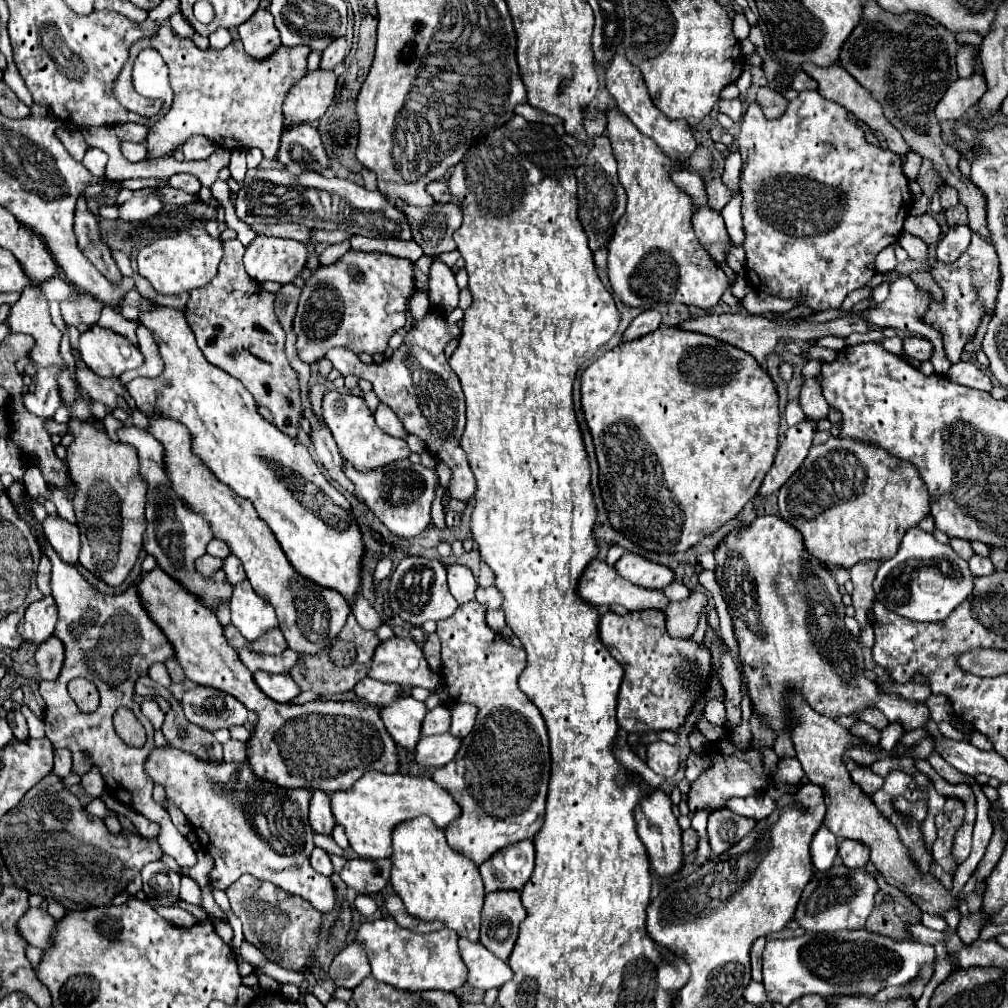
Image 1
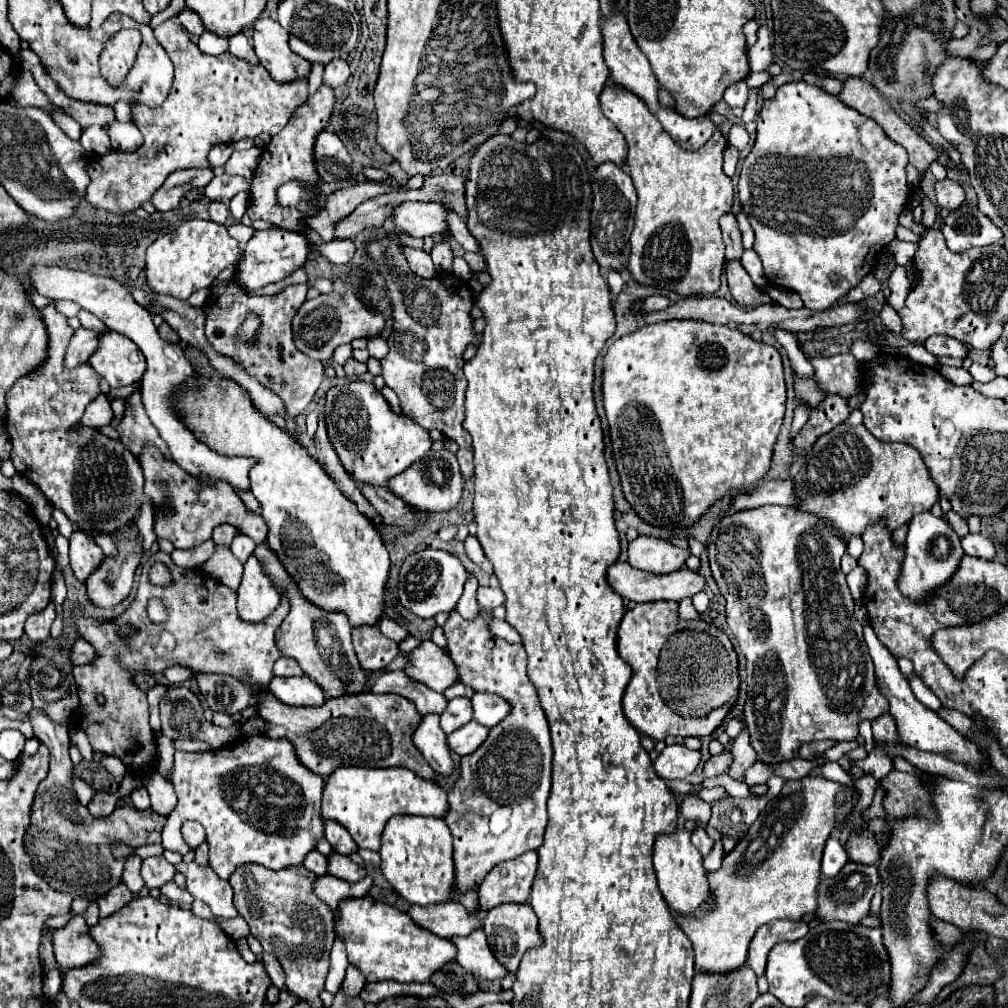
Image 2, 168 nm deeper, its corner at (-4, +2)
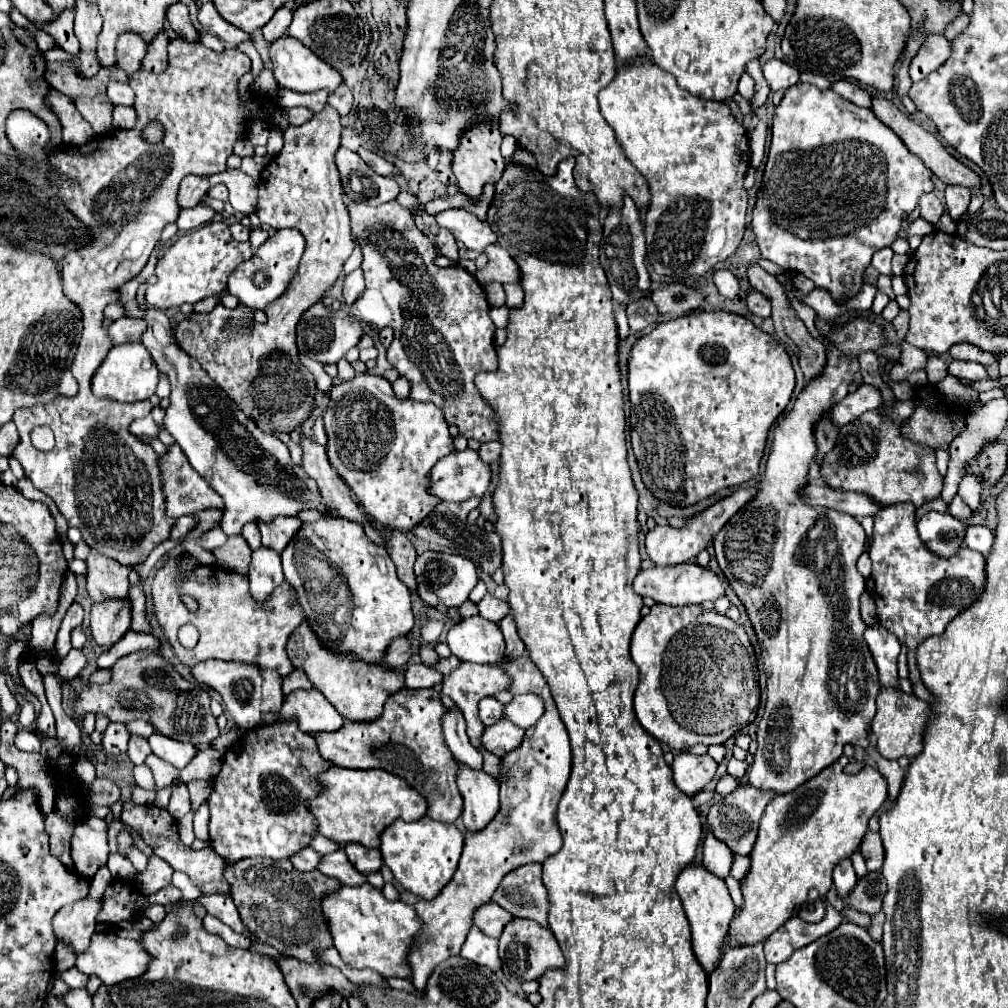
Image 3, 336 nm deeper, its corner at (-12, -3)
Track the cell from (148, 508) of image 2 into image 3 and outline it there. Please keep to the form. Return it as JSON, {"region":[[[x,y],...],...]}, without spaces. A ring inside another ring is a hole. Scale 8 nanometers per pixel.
{"region":[[[178,444],[168,446],[168,452],[164,456],[158,456],[160,466],[160,478],[162,478],[162,490],[166,498],[166,516],[180,518],[186,514],[192,514],[196,510],[208,510],[208,508],[220,508],[222,510],[222,498],[206,484],[202,482],[202,476],[192,470],[192,466],[186,462],[186,456],[182,454]]]}

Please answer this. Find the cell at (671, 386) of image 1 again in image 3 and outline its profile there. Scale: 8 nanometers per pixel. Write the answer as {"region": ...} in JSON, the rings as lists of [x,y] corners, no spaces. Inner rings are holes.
{"region":[[[700,312],[700,314],[686,314],[680,318],[670,318],[666,322],[660,322],[650,334],[644,334],[634,342],[628,354],[628,390],[630,390],[630,442],[640,466],[642,482],[652,492],[652,496],[658,498],[660,502],[684,508],[684,506],[694,506],[700,500],[710,498],[724,488],[740,486],[758,474],[768,430],[792,398],[794,370],[792,370],[788,352],[778,344],[778,340],[762,332],[760,328],[756,328],[750,320],[730,312]]]}

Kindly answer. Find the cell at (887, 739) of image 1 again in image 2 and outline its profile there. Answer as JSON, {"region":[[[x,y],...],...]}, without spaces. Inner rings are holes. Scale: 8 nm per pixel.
{"region":[[[866,623],[864,625],[864,639],[866,645],[870,649],[870,657],[874,661],[876,667],[876,683],[880,687],[880,693],[888,699],[890,705],[890,713],[896,719],[898,731],[900,731],[900,739],[914,749],[922,749],[922,751],[932,751],[932,753],[940,753],[952,761],[962,761],[966,765],[976,765],[978,761],[982,761],[982,755],[978,753],[978,747],[974,743],[970,743],[966,737],[962,737],[958,731],[954,731],[946,721],[942,721],[932,709],[924,707],[912,693],[908,679],[902,675],[902,671],[898,669],[896,659],[890,655],[890,651],[878,641],[876,633],[872,631],[872,627]]]}

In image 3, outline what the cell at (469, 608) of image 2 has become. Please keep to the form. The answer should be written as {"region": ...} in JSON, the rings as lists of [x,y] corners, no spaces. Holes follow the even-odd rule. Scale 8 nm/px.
{"region":[[[482,616],[464,618],[454,624],[446,642],[456,658],[478,664],[494,664],[504,656],[502,646],[506,646],[498,624],[486,622]]]}

